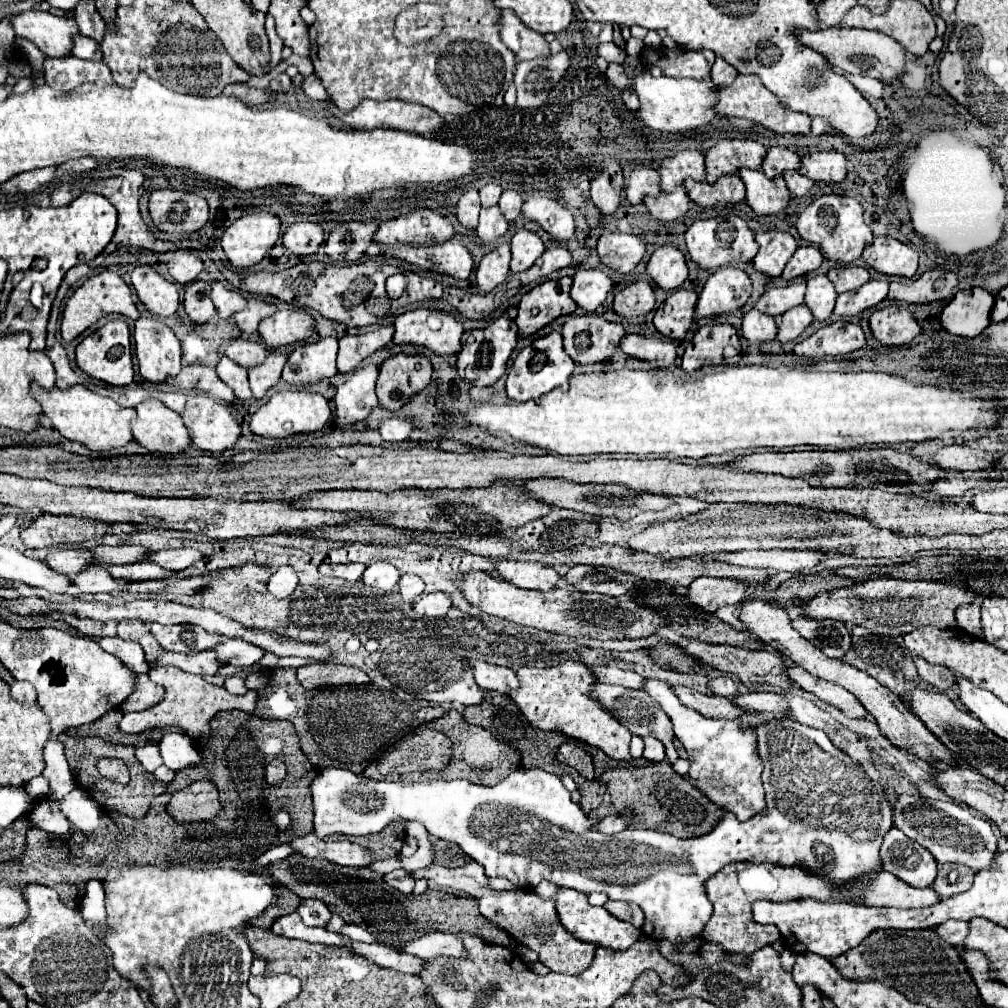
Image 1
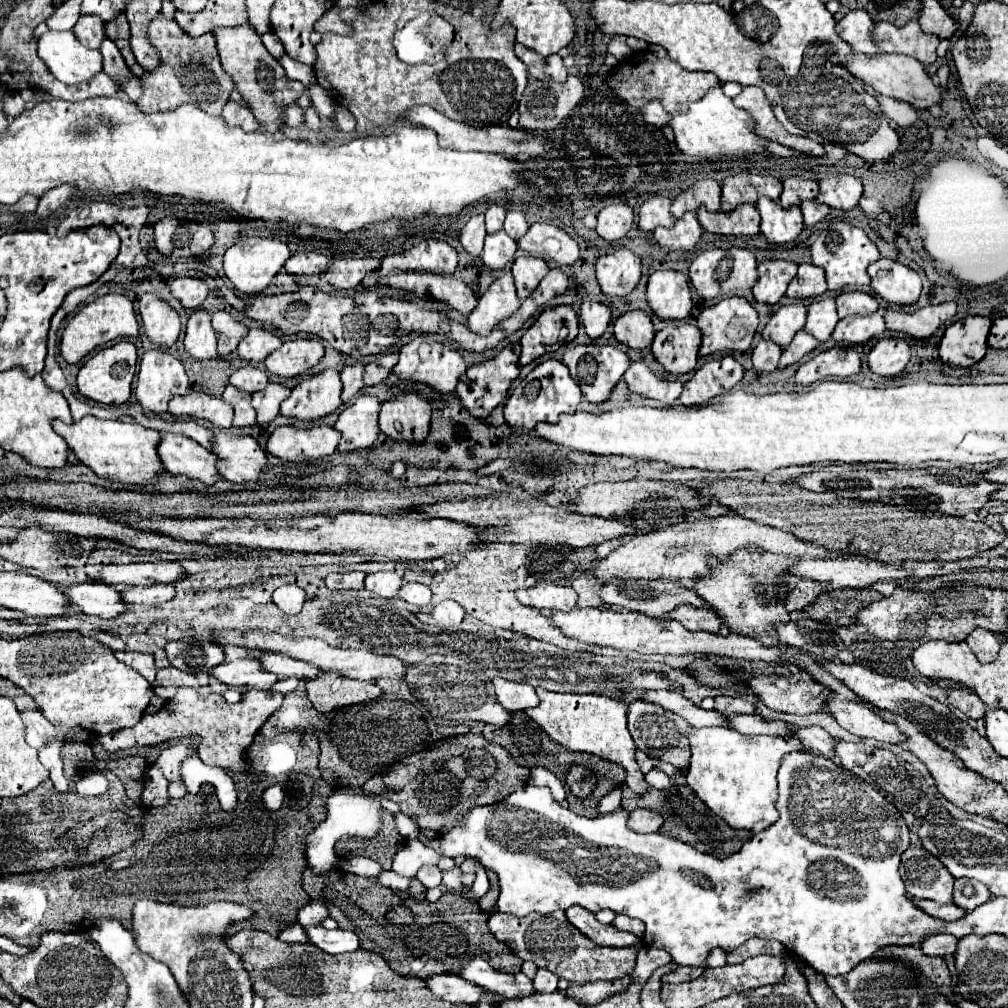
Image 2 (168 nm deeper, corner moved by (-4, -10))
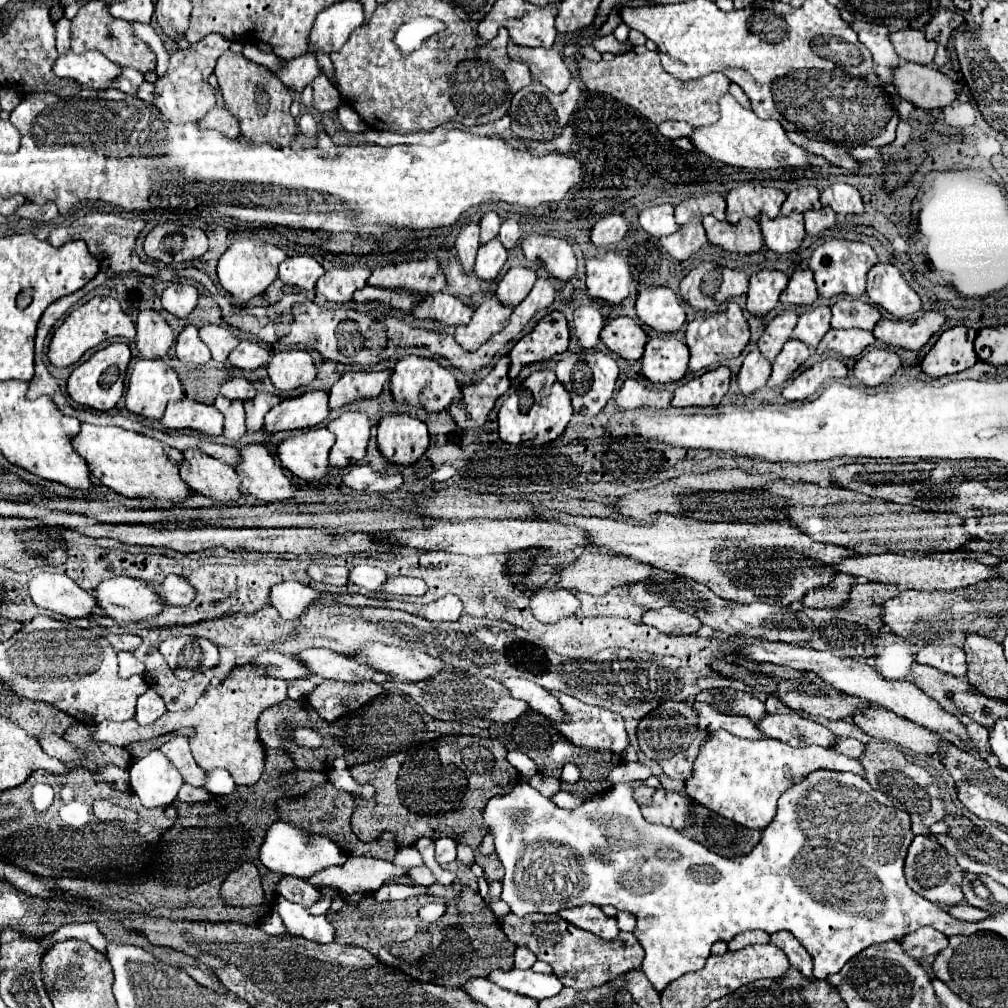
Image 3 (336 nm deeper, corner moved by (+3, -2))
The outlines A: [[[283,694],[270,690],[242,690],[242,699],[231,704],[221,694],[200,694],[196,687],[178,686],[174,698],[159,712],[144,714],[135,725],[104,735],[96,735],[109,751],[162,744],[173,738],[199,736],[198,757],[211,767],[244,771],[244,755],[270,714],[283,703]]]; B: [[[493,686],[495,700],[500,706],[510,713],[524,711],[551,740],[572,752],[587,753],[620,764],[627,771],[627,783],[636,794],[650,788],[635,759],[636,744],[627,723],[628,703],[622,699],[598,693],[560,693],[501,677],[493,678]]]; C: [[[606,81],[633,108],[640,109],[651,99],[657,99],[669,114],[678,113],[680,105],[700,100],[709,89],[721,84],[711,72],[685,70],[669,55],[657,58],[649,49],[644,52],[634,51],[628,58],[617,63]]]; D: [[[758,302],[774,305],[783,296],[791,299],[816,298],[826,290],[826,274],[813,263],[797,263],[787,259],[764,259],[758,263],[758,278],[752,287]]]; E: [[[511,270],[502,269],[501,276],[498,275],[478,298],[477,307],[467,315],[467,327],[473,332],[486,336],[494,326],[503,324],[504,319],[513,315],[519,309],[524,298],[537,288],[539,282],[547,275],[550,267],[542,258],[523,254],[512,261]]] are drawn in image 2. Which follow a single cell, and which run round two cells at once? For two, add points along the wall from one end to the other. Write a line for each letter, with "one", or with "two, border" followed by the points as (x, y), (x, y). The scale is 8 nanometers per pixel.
A: one
B: two, border (536, 687), (535, 693), (539, 701), (536, 705), (528, 707), (524, 711)
C: one
D: two, border (798, 266), (796, 273), (787, 284), (786, 295)
E: two, border (510, 270), (516, 293), (522, 300)

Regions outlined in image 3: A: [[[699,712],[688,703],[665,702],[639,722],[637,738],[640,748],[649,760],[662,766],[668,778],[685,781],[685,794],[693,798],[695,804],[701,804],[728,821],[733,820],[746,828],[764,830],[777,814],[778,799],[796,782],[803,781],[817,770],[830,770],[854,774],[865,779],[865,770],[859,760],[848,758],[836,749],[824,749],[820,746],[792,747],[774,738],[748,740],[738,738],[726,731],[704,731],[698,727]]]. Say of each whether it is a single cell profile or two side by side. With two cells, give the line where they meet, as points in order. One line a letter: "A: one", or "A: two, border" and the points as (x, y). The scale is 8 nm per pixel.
A: two, border (707, 733), (699, 748), (698, 756), (692, 765), (691, 775), (685, 781)

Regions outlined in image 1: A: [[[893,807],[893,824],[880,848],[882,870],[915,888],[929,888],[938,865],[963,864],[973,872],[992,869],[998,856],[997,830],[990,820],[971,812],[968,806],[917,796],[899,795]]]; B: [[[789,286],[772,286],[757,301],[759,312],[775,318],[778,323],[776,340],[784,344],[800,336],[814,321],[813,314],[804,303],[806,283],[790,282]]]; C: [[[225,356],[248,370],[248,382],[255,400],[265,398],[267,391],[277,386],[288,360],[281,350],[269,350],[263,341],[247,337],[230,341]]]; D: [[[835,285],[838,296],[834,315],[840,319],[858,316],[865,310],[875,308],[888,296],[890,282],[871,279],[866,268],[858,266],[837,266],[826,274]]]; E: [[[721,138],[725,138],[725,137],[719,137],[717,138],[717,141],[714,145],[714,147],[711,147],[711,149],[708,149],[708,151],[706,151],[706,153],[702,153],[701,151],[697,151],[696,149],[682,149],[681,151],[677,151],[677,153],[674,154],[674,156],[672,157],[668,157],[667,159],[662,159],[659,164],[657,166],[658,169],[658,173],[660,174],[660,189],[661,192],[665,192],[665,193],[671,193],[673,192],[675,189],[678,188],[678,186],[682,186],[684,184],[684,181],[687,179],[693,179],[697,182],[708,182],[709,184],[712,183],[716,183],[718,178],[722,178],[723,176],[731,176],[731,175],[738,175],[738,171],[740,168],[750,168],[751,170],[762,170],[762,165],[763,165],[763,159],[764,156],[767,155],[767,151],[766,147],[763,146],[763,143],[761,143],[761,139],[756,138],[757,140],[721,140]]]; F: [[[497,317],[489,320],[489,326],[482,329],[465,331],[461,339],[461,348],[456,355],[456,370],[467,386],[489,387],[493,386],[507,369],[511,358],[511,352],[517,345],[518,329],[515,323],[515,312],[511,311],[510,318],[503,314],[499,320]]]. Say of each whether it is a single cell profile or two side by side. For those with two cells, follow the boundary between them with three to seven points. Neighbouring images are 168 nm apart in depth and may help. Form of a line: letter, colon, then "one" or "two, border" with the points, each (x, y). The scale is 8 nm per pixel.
A: two, border (894, 827), (896, 826), (920, 843), (938, 864)
B: two, border (804, 303), (791, 307), (777, 320)
C: two, border (269, 350), (266, 358), (248, 371)
D: two, border (872, 279), (869, 279), (856, 289), (838, 294)
E: two, border (704, 153), (704, 167), (706, 180)
F: one

